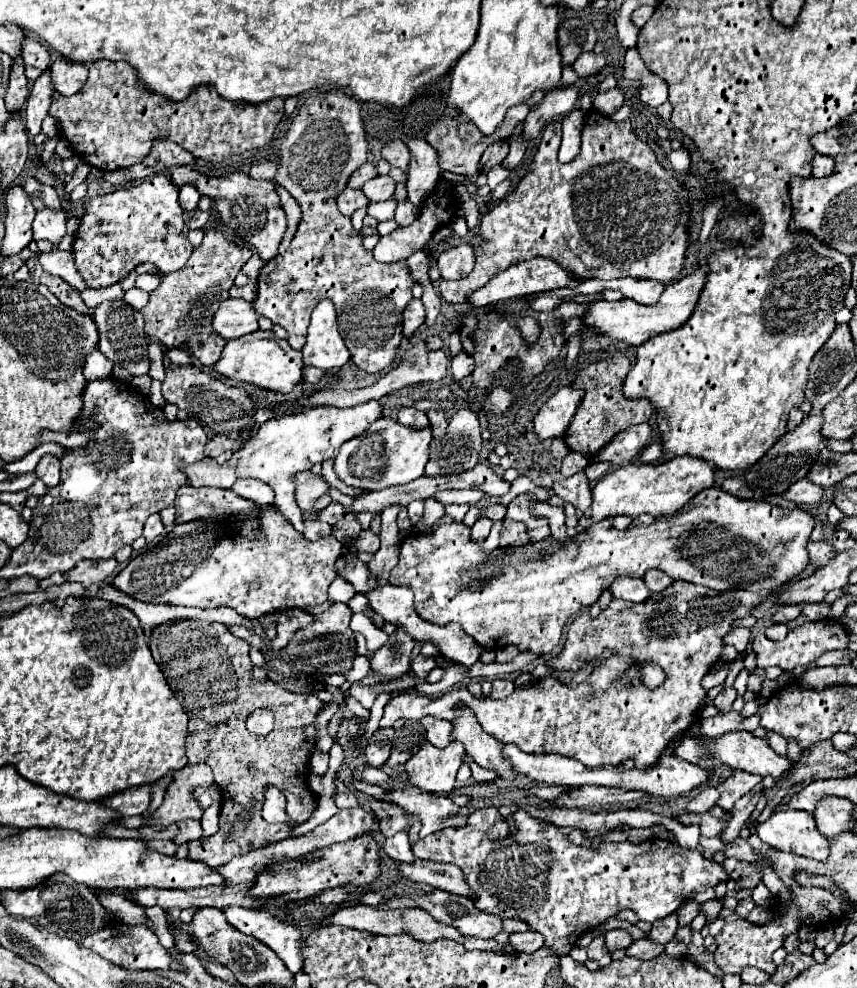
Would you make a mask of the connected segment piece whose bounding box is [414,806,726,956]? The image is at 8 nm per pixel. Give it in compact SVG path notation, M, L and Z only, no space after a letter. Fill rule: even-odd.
M492 806L480 808L468 816L466 826L450 826L434 832L414 846L414 856L434 862L452 862L466 874L468 884L476 892L476 906L484 912L496 914L500 918L518 918L530 924L532 930L544 936L544 946L554 954L564 956L576 946L576 936L586 930L600 926L604 920L612 918L618 910L630 908L644 922L656 922L672 912L676 912L690 894L716 886L726 880L724 868L720 864L706 860L698 850L688 850L670 840L652 837L640 844L632 842L602 842L598 848L582 848L562 834L562 828L532 818L526 810L516 810L516 832L506 838L490 838L488 824L500 818L498 810Z

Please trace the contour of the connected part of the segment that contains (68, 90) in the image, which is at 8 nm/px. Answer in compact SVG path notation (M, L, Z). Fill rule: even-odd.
M66 58L56 60L50 66L50 72L52 72L54 88L62 96L74 96L76 92L80 92L80 88L86 84L86 78L88 78L88 68L86 66L74 64Z

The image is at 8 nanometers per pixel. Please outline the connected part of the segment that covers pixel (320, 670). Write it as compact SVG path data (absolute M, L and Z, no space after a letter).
M332 604L316 622L304 630L298 630L284 650L284 660L292 662L298 672L304 674L344 674L352 668L356 658L356 640L350 630L352 610L348 604Z

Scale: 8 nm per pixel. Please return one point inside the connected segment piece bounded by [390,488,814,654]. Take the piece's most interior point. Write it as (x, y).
(522, 595)

